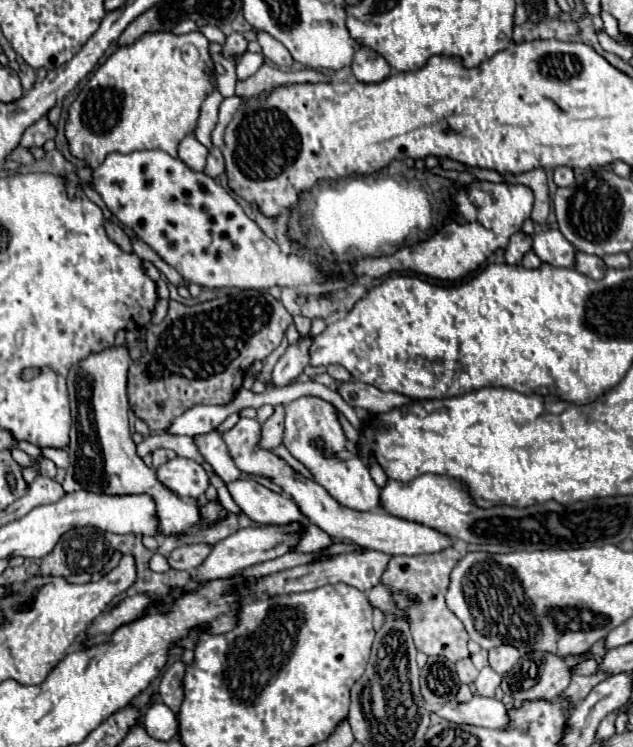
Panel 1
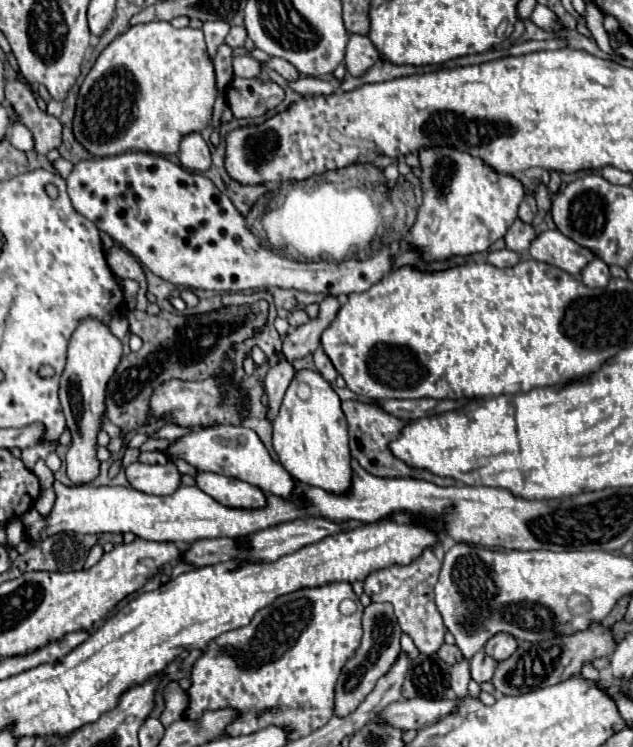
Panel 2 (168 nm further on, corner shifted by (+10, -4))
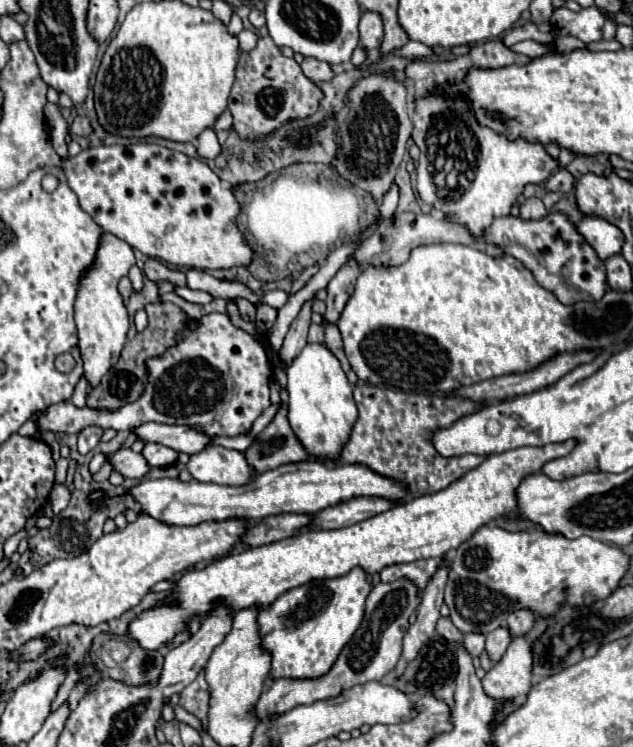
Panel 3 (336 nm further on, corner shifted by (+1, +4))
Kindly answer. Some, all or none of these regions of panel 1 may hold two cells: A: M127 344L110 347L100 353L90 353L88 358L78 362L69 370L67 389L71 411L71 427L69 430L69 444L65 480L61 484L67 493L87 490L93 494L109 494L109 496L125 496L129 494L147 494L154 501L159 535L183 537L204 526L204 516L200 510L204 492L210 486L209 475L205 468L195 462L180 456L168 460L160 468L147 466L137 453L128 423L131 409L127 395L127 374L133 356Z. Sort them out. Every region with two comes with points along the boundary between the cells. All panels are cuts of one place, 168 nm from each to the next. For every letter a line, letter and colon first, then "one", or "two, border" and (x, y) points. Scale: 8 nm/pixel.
A: two, border (156, 469), (157, 477), (167, 487), (183, 497), (201, 500)

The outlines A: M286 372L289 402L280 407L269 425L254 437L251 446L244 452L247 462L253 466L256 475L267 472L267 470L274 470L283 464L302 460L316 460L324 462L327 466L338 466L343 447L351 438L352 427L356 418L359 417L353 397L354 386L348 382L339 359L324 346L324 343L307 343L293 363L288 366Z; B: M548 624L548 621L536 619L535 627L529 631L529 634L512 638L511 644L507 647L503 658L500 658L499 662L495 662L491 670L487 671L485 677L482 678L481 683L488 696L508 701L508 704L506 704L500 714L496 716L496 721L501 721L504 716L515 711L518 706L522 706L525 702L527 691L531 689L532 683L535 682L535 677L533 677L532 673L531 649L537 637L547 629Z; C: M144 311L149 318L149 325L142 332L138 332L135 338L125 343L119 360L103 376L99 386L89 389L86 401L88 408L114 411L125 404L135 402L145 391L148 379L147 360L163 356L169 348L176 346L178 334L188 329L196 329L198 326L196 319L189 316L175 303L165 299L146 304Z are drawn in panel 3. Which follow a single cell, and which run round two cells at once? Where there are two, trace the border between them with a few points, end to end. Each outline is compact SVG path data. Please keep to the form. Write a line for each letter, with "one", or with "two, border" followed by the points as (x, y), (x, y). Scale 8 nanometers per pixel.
A: two, border (285, 406), (287, 410), (286, 418), (293, 430), (294, 436), (313, 459)
B: one
C: one

